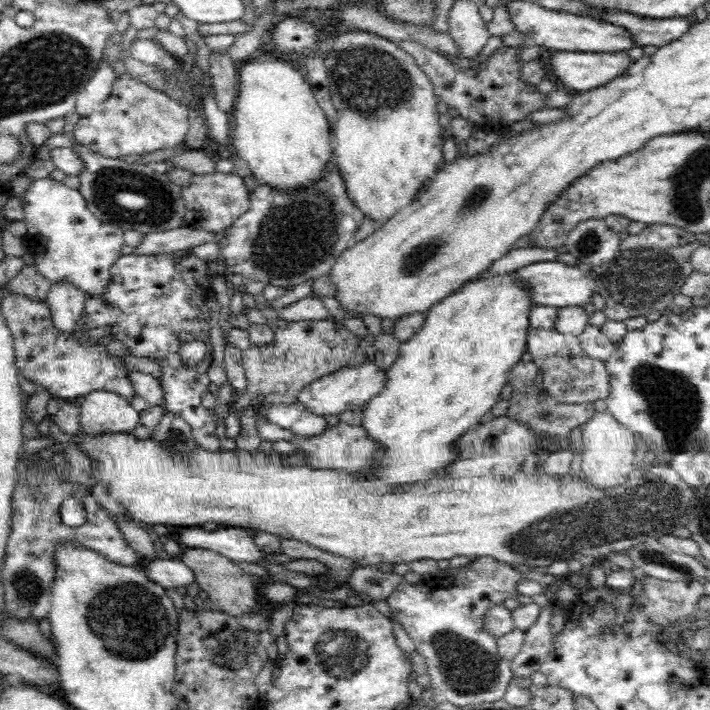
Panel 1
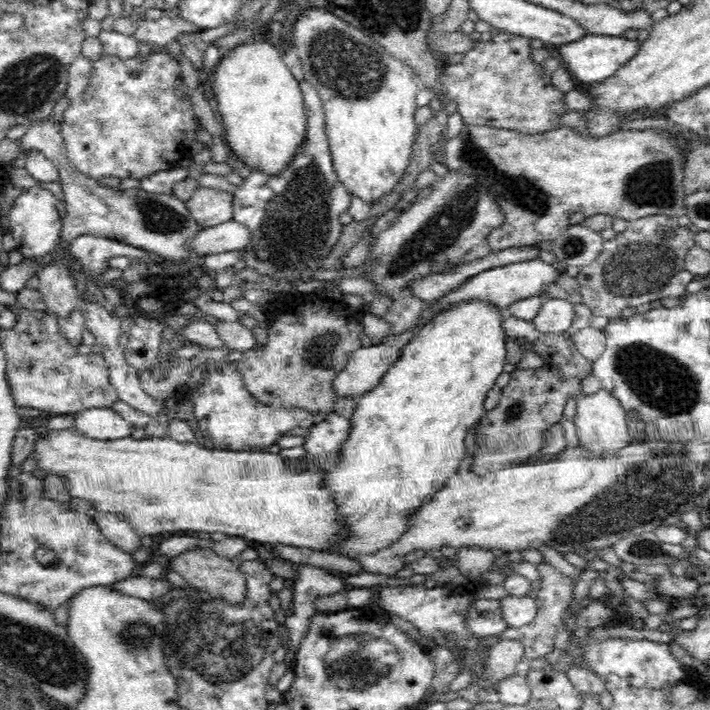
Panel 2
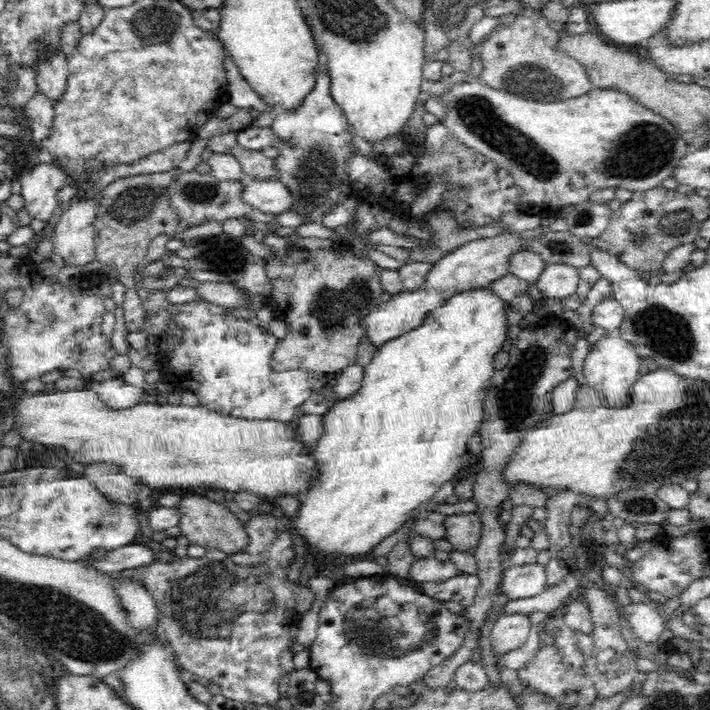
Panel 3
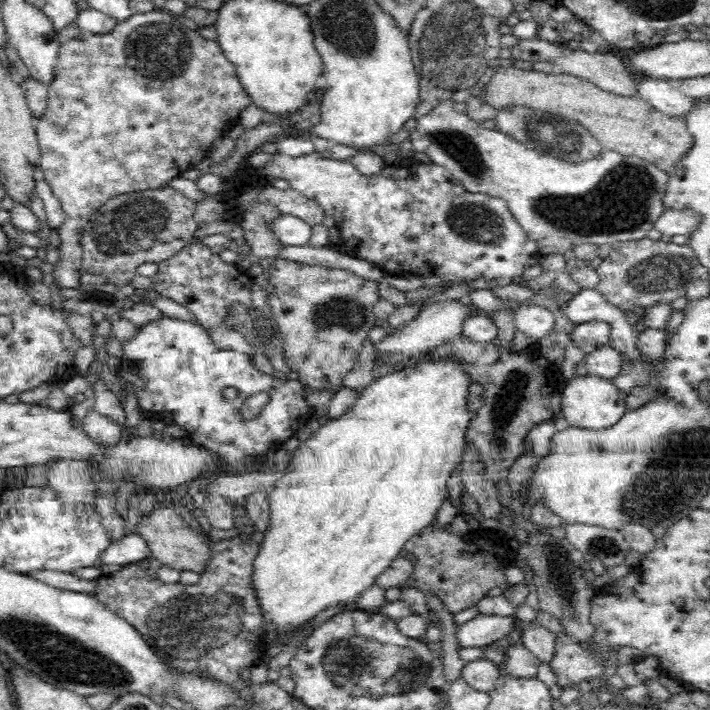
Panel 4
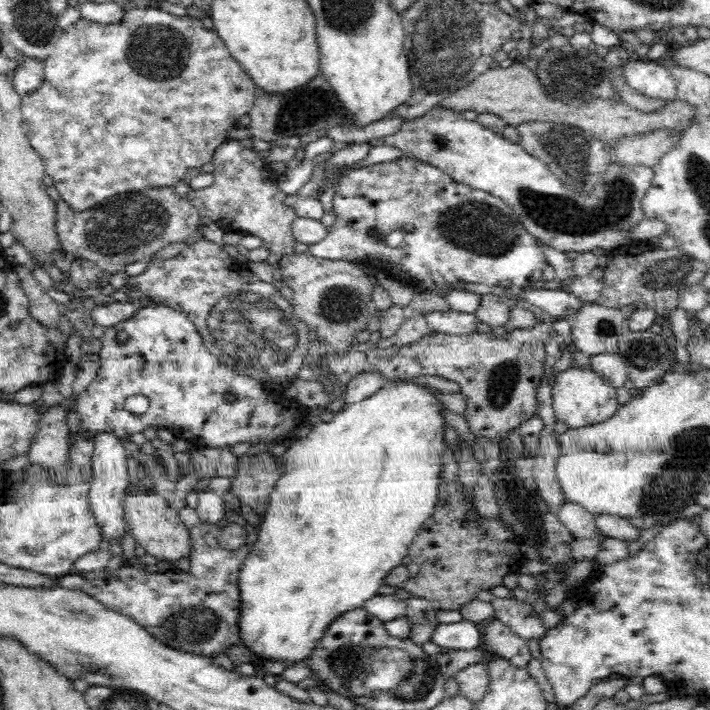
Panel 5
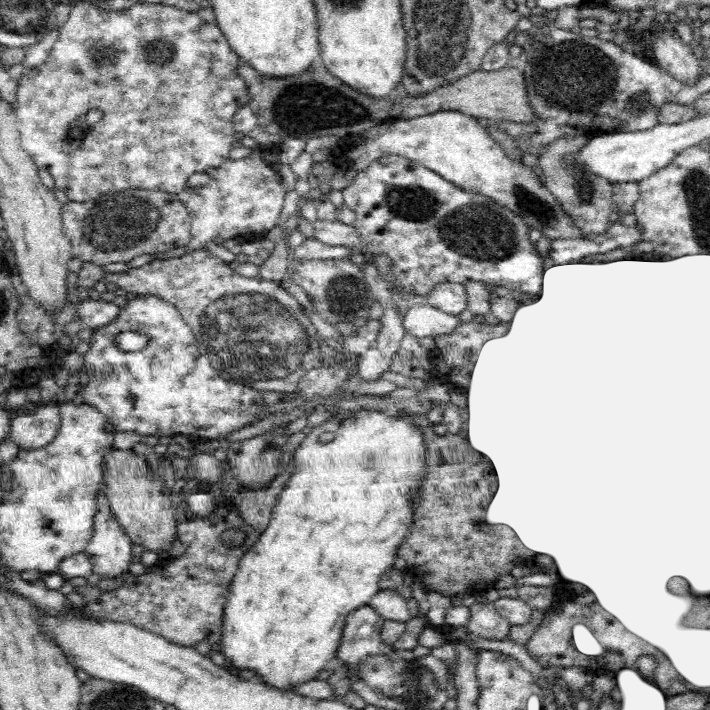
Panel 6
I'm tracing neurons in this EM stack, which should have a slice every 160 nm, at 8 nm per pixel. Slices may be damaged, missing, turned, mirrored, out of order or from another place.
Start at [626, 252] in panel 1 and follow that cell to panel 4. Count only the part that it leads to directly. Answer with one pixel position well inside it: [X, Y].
[644, 273]

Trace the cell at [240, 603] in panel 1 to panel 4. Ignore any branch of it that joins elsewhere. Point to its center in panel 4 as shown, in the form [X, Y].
[170, 539]

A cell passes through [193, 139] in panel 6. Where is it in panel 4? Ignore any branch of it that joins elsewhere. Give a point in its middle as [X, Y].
[130, 109]

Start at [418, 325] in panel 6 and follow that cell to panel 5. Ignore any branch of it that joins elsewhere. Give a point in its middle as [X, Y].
[448, 322]

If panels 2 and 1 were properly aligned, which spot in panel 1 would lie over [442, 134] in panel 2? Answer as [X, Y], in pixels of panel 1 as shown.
[456, 136]

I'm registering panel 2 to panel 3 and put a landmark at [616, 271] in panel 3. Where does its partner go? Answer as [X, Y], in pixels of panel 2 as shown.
[601, 308]

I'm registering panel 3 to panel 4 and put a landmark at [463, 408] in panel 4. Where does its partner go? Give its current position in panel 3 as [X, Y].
[476, 368]

